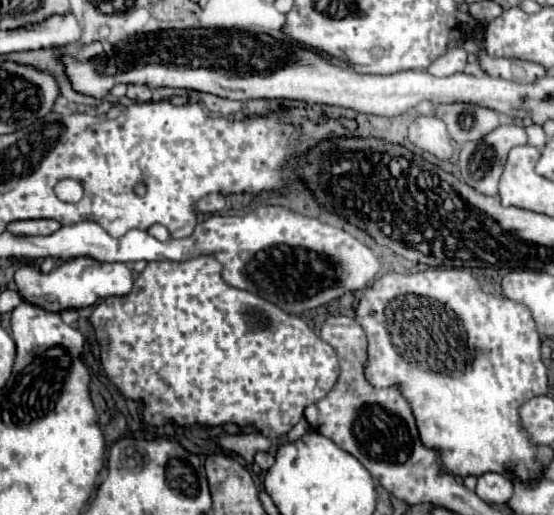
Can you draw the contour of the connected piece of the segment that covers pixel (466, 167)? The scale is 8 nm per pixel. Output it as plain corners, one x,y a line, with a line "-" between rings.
500,125
494,131
490,131
486,137
474,141
474,143
464,143
460,149
460,177
466,181
472,189
476,189
482,195
496,195
498,193
498,181
506,163
506,155
512,147
516,145
526,145
526,129
522,125

